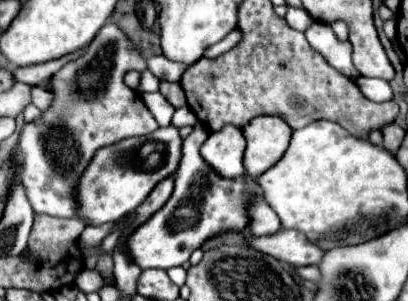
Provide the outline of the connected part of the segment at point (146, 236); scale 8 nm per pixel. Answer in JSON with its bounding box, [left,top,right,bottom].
[125,122,251,268]

